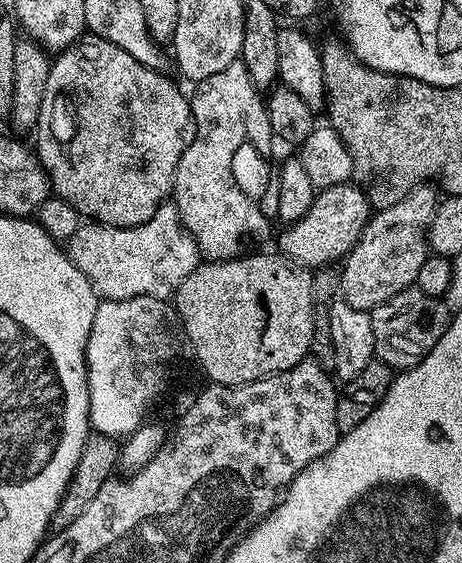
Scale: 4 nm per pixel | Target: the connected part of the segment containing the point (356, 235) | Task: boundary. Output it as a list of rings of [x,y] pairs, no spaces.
[[[351,181],[331,186],[317,193],[306,216],[283,227],[284,231],[280,234],[278,246],[279,253],[286,258],[293,258],[299,266],[309,268],[331,266],[337,260],[347,258],[360,238],[369,217],[368,198],[359,186]]]

